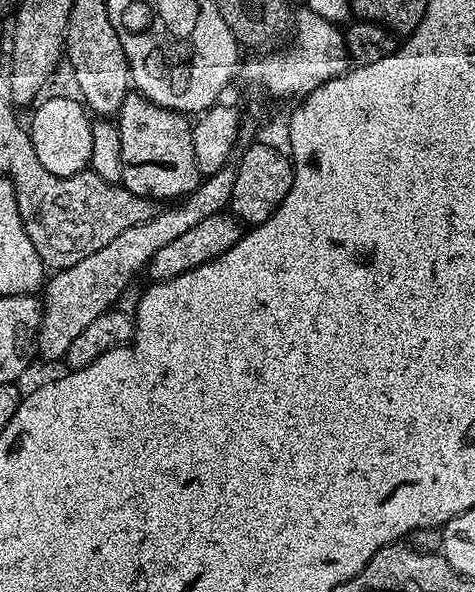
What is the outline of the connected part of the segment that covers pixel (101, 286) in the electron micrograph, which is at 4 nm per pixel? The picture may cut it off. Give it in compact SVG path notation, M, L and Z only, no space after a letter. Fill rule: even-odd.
M223 166L217 173L204 177L199 187L187 195L182 204L172 205L175 206L172 210L160 209L145 224L125 228L121 236L109 240L109 244L105 244L105 248L101 248L93 256L85 256L85 260L77 260L77 264L69 268L54 271L46 279L45 289L41 294L43 319L37 339L38 357L40 354L43 358L66 359L69 344L77 340L79 333L85 329L85 324L93 324L97 316L118 303L115 301L118 300L119 293L130 284L131 277L138 270L140 273L146 267L157 248L165 248L165 244L177 240L177 236L193 228L193 224L205 220L205 216L222 214L230 207L234 179L235 166Z

